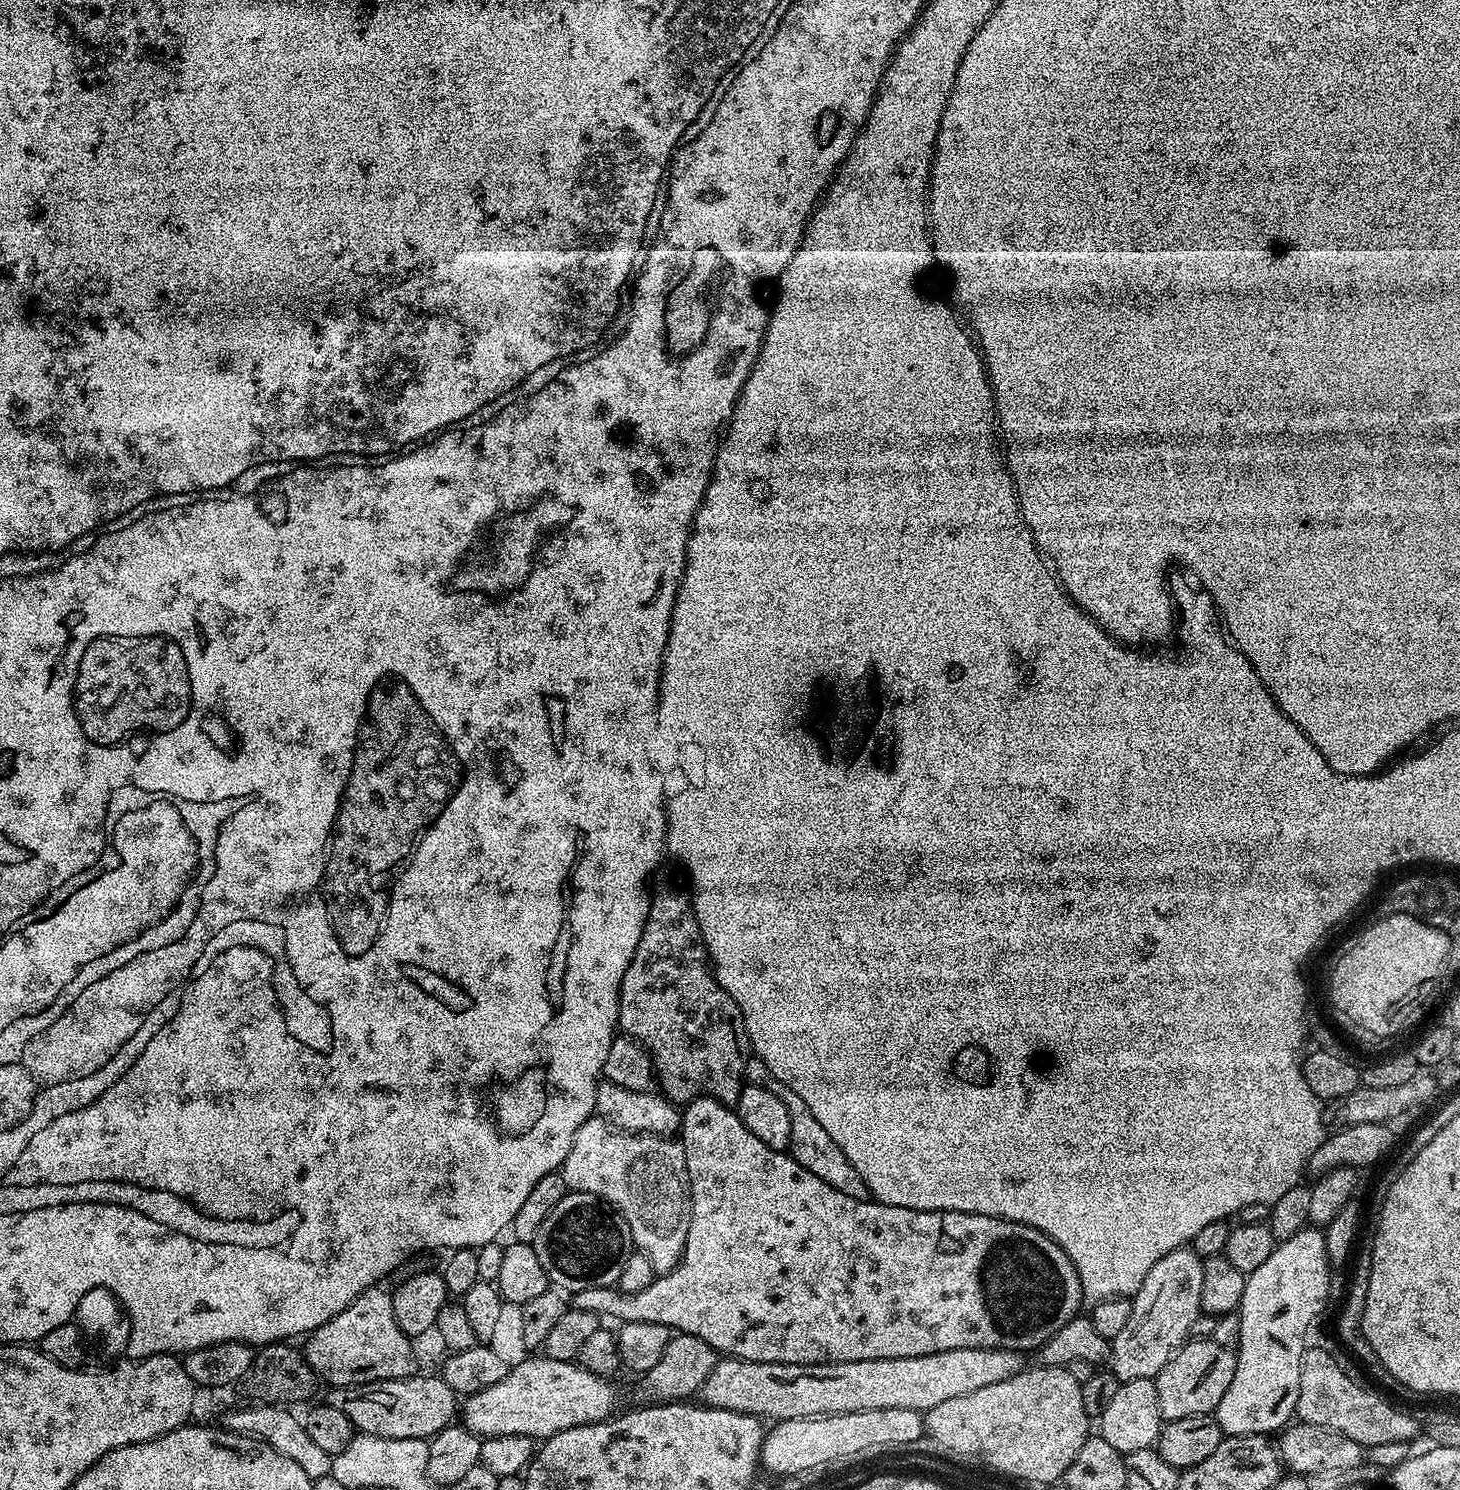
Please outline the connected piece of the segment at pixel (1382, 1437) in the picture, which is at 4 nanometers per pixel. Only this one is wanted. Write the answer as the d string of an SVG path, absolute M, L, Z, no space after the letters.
M1305 1347L1298 1382L1298 1402L1295 1419L1301 1424L1326 1426L1326 1430L1338 1430L1346 1438L1358 1442L1365 1449L1385 1442L1412 1442L1422 1432L1422 1424L1408 1412L1395 1408L1376 1392L1368 1389L1367 1383L1359 1384L1342 1374L1326 1347Z

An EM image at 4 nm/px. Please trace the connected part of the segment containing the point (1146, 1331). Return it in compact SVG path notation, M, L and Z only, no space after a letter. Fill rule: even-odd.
M1188 1246L1170 1250L1166 1258L1158 1258L1150 1266L1150 1274L1146 1274L1142 1286L1131 1297L1132 1309L1126 1327L1110 1341L1110 1371L1120 1381L1153 1379L1172 1361L1174 1353L1188 1343L1196 1319L1202 1316L1203 1269L1204 1260Z

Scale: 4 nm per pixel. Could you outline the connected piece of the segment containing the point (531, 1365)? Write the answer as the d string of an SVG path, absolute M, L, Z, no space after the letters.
M543 1354L529 1356L532 1357L521 1364L513 1363L502 1382L494 1382L494 1386L486 1386L486 1390L463 1401L463 1427L481 1438L547 1438L574 1426L607 1420L617 1411L616 1388L609 1377L595 1376L570 1360L555 1360Z

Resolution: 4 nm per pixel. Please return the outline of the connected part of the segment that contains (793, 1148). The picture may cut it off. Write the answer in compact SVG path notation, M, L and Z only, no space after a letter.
M755 1058L749 1059L744 1068L744 1075L747 1083L762 1086L766 1090L770 1090L770 1094L782 1098L782 1102L790 1114L790 1142L788 1143L790 1154L799 1164L806 1166L806 1170L810 1170L810 1174L814 1174L814 1178L822 1178L822 1182L826 1182L826 1186L834 1186L834 1190L842 1190L842 1194L850 1194L850 1198L869 1199L870 1193L868 1187L864 1185L864 1179L860 1177L858 1170L854 1170L854 1166L846 1158L846 1154L842 1154L838 1142L834 1142L834 1138L830 1138L830 1134L826 1134L826 1130L822 1130L822 1126L818 1126L814 1114L810 1114L810 1106L806 1106L806 1102L802 1102L802 1098L798 1098L798 1094L794 1094L794 1090L790 1090L790 1086L778 1082L778 1078L774 1078L774 1074L770 1074L766 1062Z

